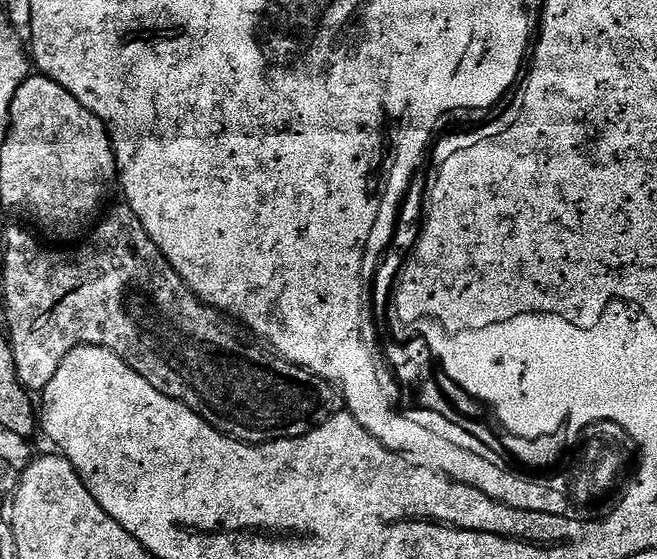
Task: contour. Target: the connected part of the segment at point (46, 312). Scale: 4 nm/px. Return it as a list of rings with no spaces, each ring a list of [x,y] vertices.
[[[120,202],[117,208],[110,209],[108,217],[100,225],[98,224],[91,229],[91,232],[93,231],[92,237],[90,237],[90,232],[87,239],[83,241],[85,244],[77,252],[55,252],[52,248],[43,248],[24,228],[8,228],[4,232],[4,320],[8,323],[6,337],[9,346],[12,348],[14,362],[17,364],[17,378],[20,379],[20,385],[27,393],[43,393],[44,388],[50,382],[50,378],[54,378],[54,374],[58,374],[58,366],[62,366],[66,354],[70,354],[74,349],[109,348],[115,356],[122,358],[122,362],[129,364],[155,390],[160,391],[162,395],[184,403],[221,435],[243,444],[259,445],[274,443],[279,440],[299,441],[301,438],[307,438],[311,431],[322,426],[337,413],[338,389],[335,384],[326,378],[318,378],[310,370],[286,362],[283,355],[269,350],[259,339],[253,338],[247,331],[241,330],[227,315],[221,314],[217,309],[210,308],[207,304],[200,302],[197,303],[196,316],[176,316],[172,307],[176,304],[176,291],[182,288],[181,278],[172,268],[172,265],[168,263],[168,259],[158,250],[158,246],[150,238],[150,234],[146,234],[146,226],[142,226],[138,214],[134,214],[134,210],[127,202]]]

